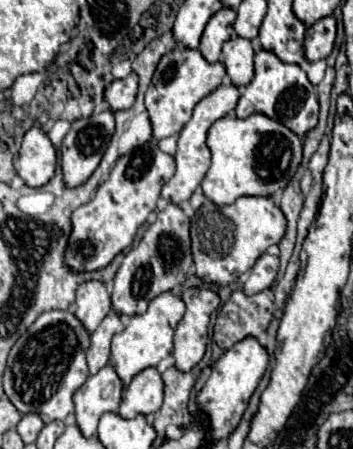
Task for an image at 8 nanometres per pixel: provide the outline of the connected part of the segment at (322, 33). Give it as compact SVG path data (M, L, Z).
M334 16L320 18L316 24L306 28L306 60L314 62L320 58L328 58L332 48L334 48L334 38L336 38L336 20Z

